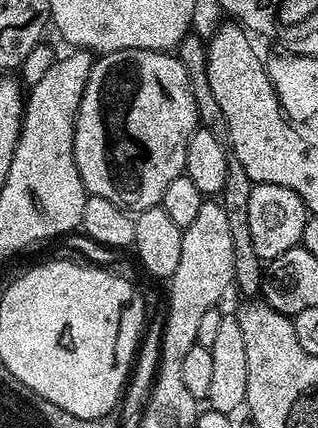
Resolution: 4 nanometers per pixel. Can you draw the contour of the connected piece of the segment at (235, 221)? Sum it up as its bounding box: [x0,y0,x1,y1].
[177,33,265,297]

